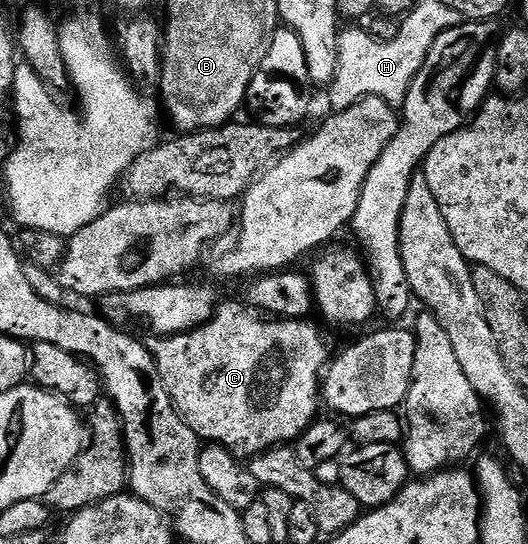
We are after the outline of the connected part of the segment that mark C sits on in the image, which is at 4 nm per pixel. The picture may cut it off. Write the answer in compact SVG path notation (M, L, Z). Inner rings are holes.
M222 300L207 324L193 329L190 333L179 333L175 337L154 336L153 341L148 342L148 347L157 360L159 375L171 395L173 405L187 423L187 427L191 427L191 431L195 431L198 439L205 443L221 445L230 453L236 453L238 458L252 459L259 453L265 453L268 449L285 447L296 442L297 438L305 433L314 421L318 420L317 401L319 405L319 398L323 393L323 374L330 364L331 353L329 357L329 341L321 334L322 326L320 324L312 325L311 322L312 320L309 319L266 319L258 310L248 304L240 305L237 301Z

